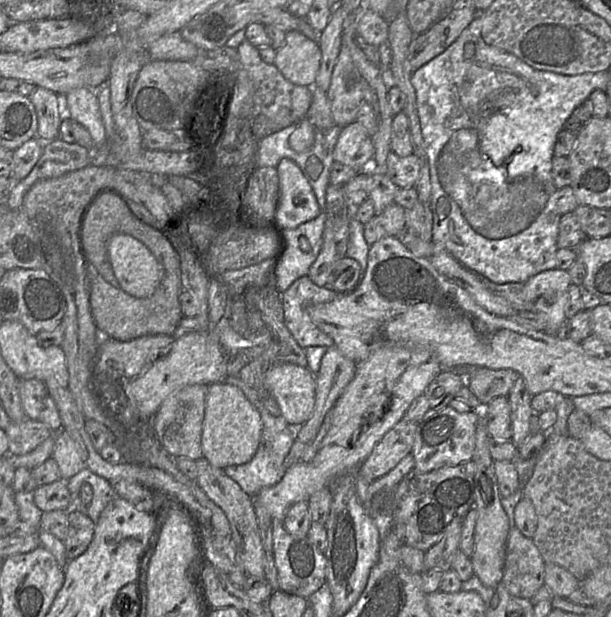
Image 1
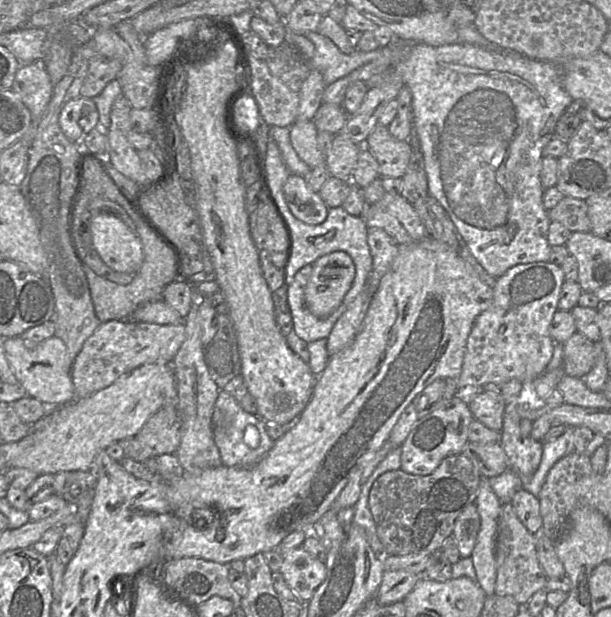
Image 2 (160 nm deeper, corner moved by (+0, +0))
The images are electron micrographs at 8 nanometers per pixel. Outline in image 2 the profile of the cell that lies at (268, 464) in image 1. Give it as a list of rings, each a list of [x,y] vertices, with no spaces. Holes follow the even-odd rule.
[[[219,391],[213,413],[213,432],[223,465],[246,468],[258,463],[274,445],[267,426],[268,423],[258,415],[246,412],[229,393]]]

